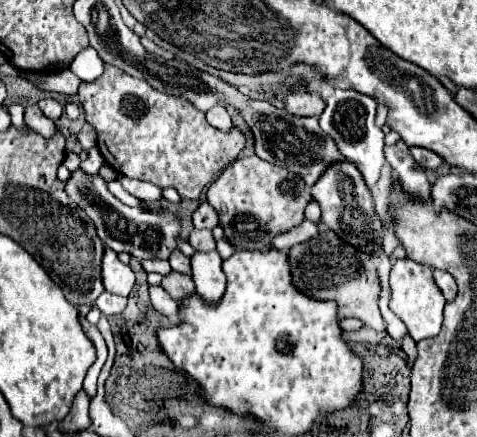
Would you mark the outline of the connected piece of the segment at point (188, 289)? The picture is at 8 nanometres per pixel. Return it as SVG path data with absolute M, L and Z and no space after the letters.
M171 270L167 276L163 276L161 286L163 286L163 288L173 296L173 300L177 300L177 302L179 302L183 296L195 292L195 284L193 284L191 276L189 276L189 274L181 274L181 272L173 272L173 270Z

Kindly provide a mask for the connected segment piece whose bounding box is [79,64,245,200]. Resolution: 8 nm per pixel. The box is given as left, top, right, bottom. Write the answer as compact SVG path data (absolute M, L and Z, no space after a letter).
M105 64L105 70L97 80L81 82L79 102L85 110L87 122L97 130L99 152L115 172L129 178L153 182L159 188L175 188L181 198L197 200L201 190L211 184L245 146L245 136L239 132L239 128L235 128L231 134L223 134L205 120L203 112L187 104L187 100L159 92L145 80L135 80L133 76L111 64Z

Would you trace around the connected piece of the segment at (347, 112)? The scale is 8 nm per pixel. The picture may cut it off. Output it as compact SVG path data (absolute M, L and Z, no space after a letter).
M335 90L329 98L327 98L327 106L319 118L319 126L323 128L323 132L327 132L327 136L331 136L339 148L339 152L345 158L351 158L355 162L355 166L359 168L365 186L371 190L377 180L379 180L379 170L385 164L385 156L383 156L383 130L375 124L375 108L377 102L371 100L369 96L363 96L361 92L355 90Z

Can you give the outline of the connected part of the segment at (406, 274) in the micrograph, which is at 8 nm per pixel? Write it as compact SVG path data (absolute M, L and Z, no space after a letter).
M411 258L395 260L391 274L389 274L389 286L391 286L389 308L403 320L403 324L409 330L409 336L415 342L419 342L423 338L437 336L441 330L441 322L443 322L445 298L439 292L437 284L433 282L433 268L427 264L419 264Z

